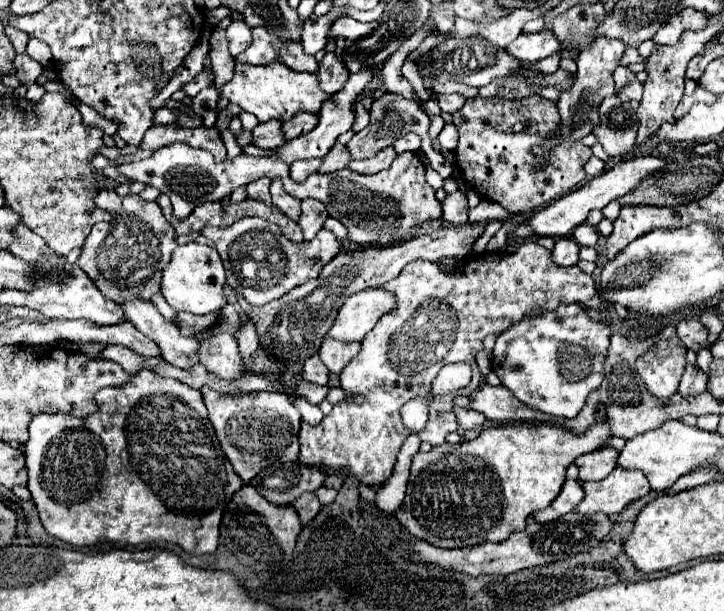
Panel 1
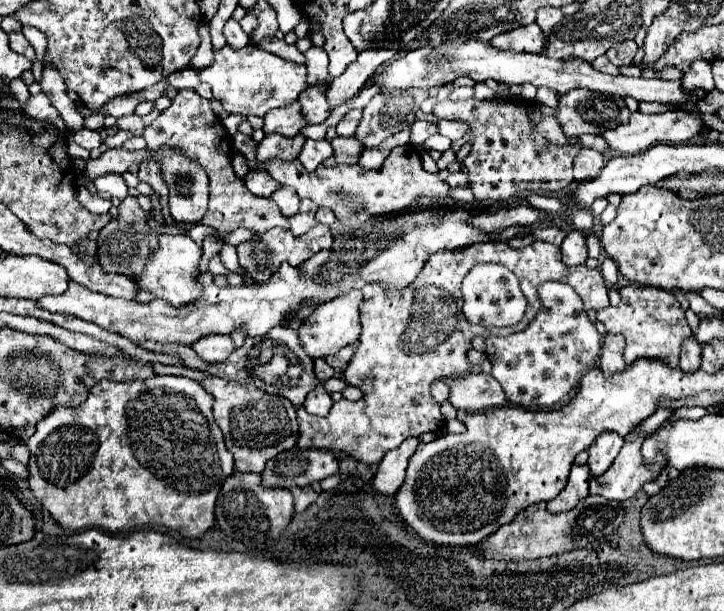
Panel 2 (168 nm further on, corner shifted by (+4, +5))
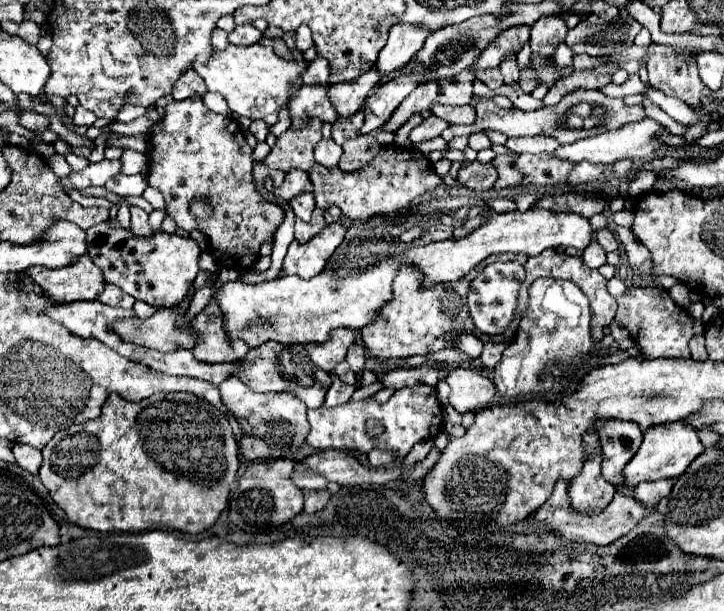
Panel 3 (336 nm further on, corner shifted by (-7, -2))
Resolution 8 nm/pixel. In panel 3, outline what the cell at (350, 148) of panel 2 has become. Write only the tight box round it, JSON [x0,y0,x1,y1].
[338,133,382,173]

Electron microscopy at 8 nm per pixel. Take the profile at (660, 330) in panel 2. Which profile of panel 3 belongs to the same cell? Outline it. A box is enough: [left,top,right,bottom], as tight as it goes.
[614,287,694,359]

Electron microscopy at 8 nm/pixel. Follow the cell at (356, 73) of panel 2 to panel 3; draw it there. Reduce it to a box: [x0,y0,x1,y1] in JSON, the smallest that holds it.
[376,23,430,77]

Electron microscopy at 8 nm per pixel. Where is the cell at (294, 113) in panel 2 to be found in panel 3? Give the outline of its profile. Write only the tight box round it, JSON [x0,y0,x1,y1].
[288,85,338,127]

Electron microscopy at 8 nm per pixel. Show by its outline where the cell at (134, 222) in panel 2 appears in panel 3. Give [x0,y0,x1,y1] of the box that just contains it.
[130,207,152,237]

